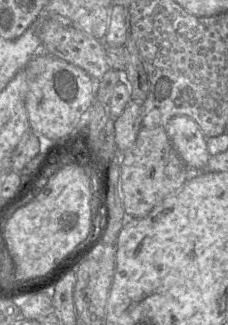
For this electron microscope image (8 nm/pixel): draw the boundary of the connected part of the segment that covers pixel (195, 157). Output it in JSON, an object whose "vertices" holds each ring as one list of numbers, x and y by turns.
{"vertices":[[185,115,175,116,168,121,165,130,176,153,187,167,203,169,207,165,211,156,207,138,193,119]]}

